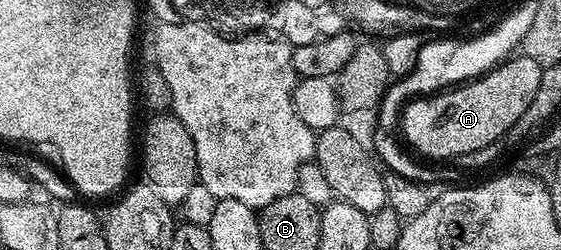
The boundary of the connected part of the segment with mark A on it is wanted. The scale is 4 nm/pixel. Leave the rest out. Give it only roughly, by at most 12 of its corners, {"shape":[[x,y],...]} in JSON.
{"shape":[[512,56],[409,101],[403,141],[455,160],[530,108],[544,67]]}

